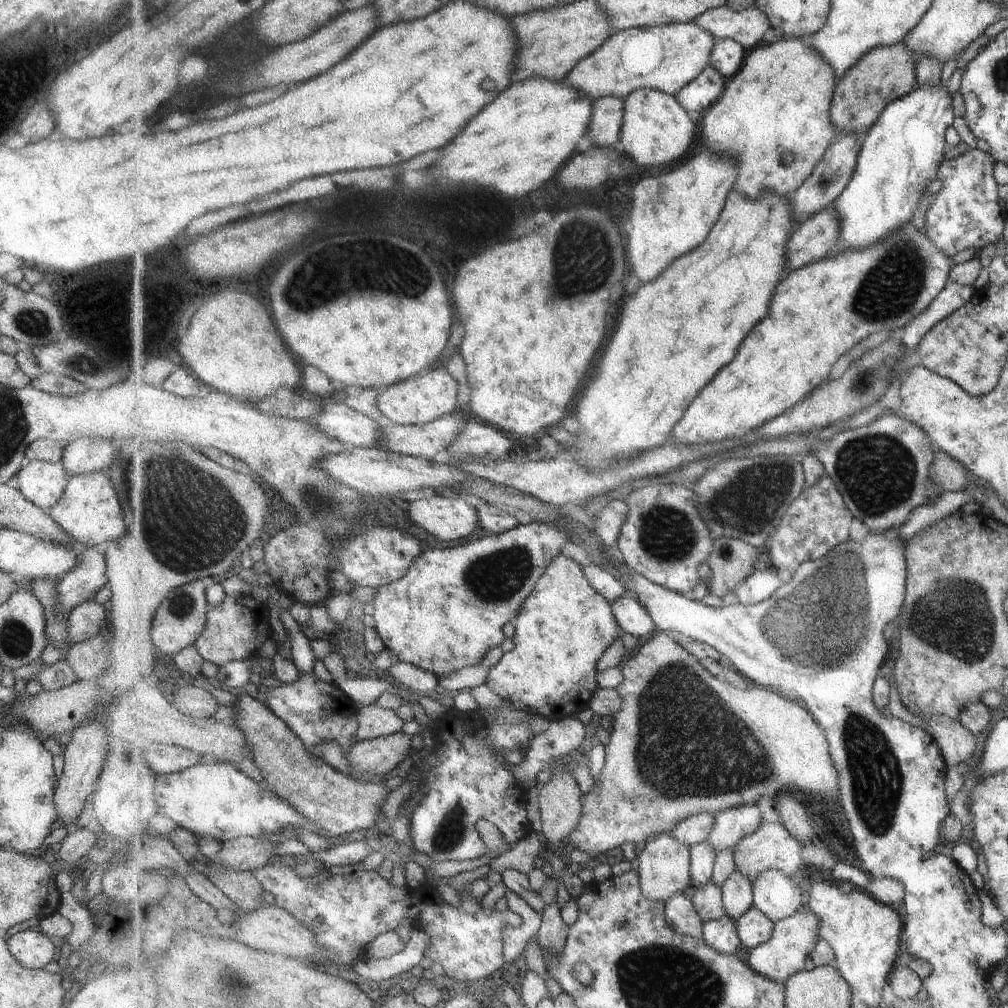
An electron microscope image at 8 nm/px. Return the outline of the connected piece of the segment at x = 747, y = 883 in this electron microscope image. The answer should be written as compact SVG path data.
M737 868L722 886L726 914L737 922L754 907L754 890L751 880Z

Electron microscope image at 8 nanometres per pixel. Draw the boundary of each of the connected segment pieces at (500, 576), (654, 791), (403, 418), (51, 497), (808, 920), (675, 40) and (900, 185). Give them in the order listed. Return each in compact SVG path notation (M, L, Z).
M532 522L461 546L425 551L414 560L402 579L377 588L370 609L377 632L387 650L394 652L400 661L418 666L438 678L475 666L491 648L503 644L503 626L513 622L548 565L561 555L569 542L572 542L572 532L565 527Z
M655 630L652 637L641 644L640 648L629 653L621 667L624 681L617 690L623 704L621 704L621 710L612 714L615 724L610 732L608 744L603 746L605 764L600 772L599 784L594 783L594 789L582 796L582 818L579 826L569 836L570 848L585 851L591 857L602 857L603 852L609 852L625 842L639 844L639 842L648 842L652 836L661 832L669 833L677 828L683 819L691 815L709 813L716 816L723 811L759 804L763 798L770 798L775 804L773 797L783 790L783 786L801 788L801 792L811 794L813 798L821 798L825 803L839 804L839 772L829 754L829 742L818 721L801 702L792 701L779 692L775 692L774 689L757 685L755 682L749 682L745 688L722 682L719 678L715 678L707 668L701 666L695 656L680 642L675 642L671 636L659 630Z
M445 368L431 370L429 374L414 376L387 387L378 398L379 410L396 425L424 425L442 416L459 411L459 383Z
M47 461L24 462L16 472L17 490L39 508L48 510L60 497L70 476L57 463Z
M803 907L793 916L777 921L774 924L772 937L765 944L745 952L748 957L747 964L764 977L785 984L794 974L805 971L807 958L815 950L821 938L821 927L820 918L811 909Z
M673 23L618 32L589 56L582 58L566 82L593 101L614 96L624 99L639 89L655 89L673 96L711 66L716 38L697 23Z
M945 82L935 86L923 85L914 89L911 94L894 100L883 111L882 118L861 139L858 163L849 181L848 187L841 196L831 204L840 214L840 239L845 248L866 249L881 243L889 235L899 230L899 227L913 220L913 212L917 210L919 200L927 186L935 180L938 168L943 158L943 134L947 126L951 126L951 98L945 92Z

